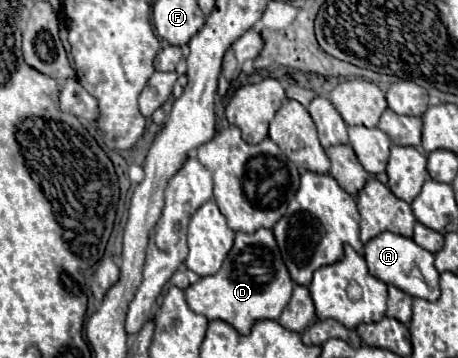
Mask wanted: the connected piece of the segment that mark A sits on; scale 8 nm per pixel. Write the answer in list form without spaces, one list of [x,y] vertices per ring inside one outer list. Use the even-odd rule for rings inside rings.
[[[383,231],[381,235],[373,237],[365,245],[365,261],[367,261],[369,273],[373,277],[381,279],[383,283],[395,285],[395,287],[399,287],[401,291],[405,291],[411,297],[421,297],[421,299],[427,299],[427,301],[437,301],[439,299],[439,273],[437,273],[437,269],[433,265],[433,261],[435,261],[433,253],[425,251],[423,247],[419,247],[413,239],[397,235],[397,233],[391,233],[391,231]],[[413,267],[421,269],[423,279],[409,277],[409,271]]]

